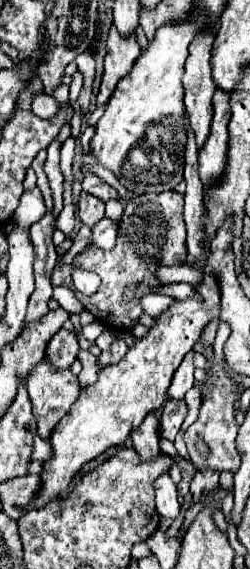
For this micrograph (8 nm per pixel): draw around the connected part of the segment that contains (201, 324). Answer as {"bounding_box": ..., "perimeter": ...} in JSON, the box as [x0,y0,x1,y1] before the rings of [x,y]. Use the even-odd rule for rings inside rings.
{"bounding_box":[30,275,220,509],"perimeter":[[[206,275],[198,285],[194,285],[194,295],[182,301],[172,301],[166,311],[154,317],[154,325],[148,335],[136,339],[128,353],[114,365],[102,367],[98,371],[96,383],[80,391],[80,397],[72,409],[60,419],[50,435],[50,445],[54,457],[44,463],[42,489],[38,497],[30,503],[30,509],[44,507],[44,503],[64,497],[68,493],[70,481],[80,471],[80,467],[110,447],[118,447],[128,439],[134,427],[138,427],[144,417],[162,407],[166,401],[166,391],[172,381],[172,373],[178,369],[180,361],[196,341],[200,339],[204,327],[220,315],[220,287],[214,275]]]}

